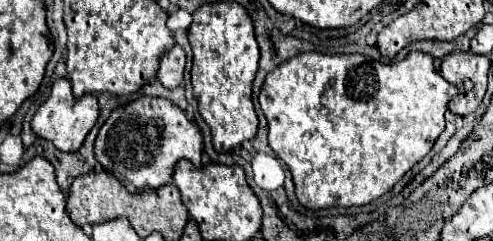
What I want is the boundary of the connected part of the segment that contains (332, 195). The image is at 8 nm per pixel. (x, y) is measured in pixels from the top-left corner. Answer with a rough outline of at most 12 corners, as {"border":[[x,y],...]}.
{"border":[[305,52],[259,94],[309,210],[363,206],[433,148],[457,88]]}

